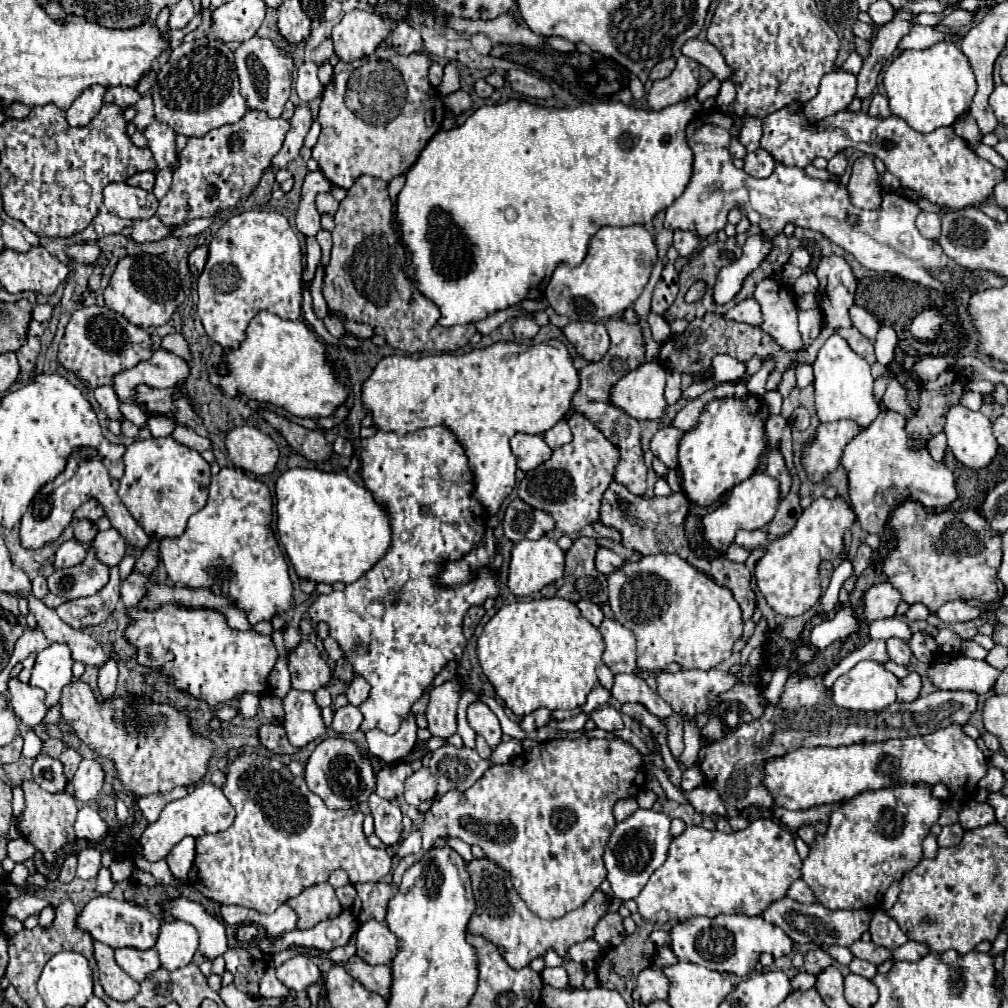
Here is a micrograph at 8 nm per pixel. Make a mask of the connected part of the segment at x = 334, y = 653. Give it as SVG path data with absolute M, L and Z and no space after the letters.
M327 636L327 638L323 640L323 644L325 644L325 650L327 650L327 654L329 654L329 658L331 658L331 660L339 660L339 658L343 656L343 650L339 648L339 644L337 644L337 640L335 640L335 638Z

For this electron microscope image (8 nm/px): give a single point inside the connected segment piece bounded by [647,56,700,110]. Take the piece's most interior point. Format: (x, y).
(683, 83)

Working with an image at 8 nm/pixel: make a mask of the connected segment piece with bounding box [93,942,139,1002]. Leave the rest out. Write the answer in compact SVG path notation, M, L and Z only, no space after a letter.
M95 942L93 946L95 946L97 968L99 968L99 980L105 994L117 1002L127 1002L135 998L139 992L139 984L119 968L113 956L113 948L103 942Z

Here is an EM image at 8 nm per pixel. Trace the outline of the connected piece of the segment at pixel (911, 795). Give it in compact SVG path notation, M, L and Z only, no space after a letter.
M925 784L867 790L855 798L839 802L839 808L829 814L827 832L817 834L815 840L809 844L809 856L803 860L801 878L813 890L817 902L829 910L879 910L883 904L885 890L893 882L901 880L903 874L915 868L923 858L921 842L929 834L929 828L937 822L941 804L943 802L933 798L931 788L927 788Z

